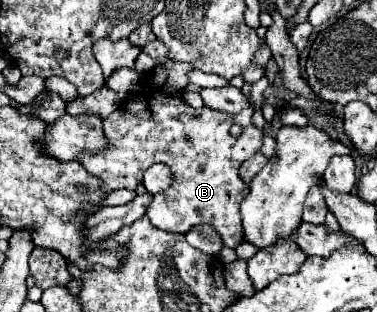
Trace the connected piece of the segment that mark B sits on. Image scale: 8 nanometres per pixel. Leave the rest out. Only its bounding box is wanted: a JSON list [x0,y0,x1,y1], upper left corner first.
[78,42,262,248]

